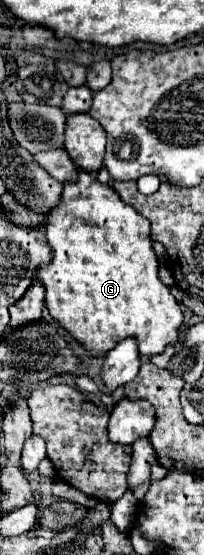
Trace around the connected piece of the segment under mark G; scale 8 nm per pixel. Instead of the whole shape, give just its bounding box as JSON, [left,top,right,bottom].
[36,171,184,359]

